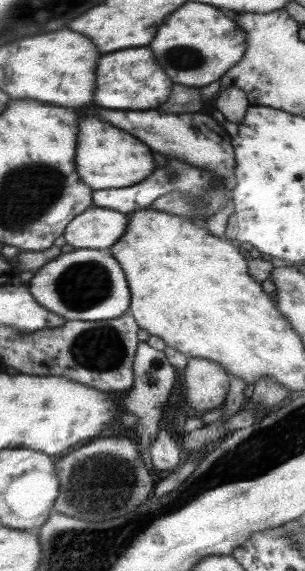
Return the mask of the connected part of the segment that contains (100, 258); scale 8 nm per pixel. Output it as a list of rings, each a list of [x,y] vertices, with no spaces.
[[[83,248],[61,254],[34,273],[28,285],[38,303],[65,320],[115,319],[130,308],[131,292],[126,275],[109,251]]]

